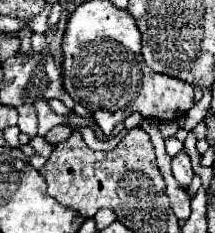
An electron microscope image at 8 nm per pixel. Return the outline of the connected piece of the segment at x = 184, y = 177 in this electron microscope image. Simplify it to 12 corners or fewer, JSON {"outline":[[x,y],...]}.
{"outline":[[184,151],[172,159],[178,185],[188,193],[194,171]]}

